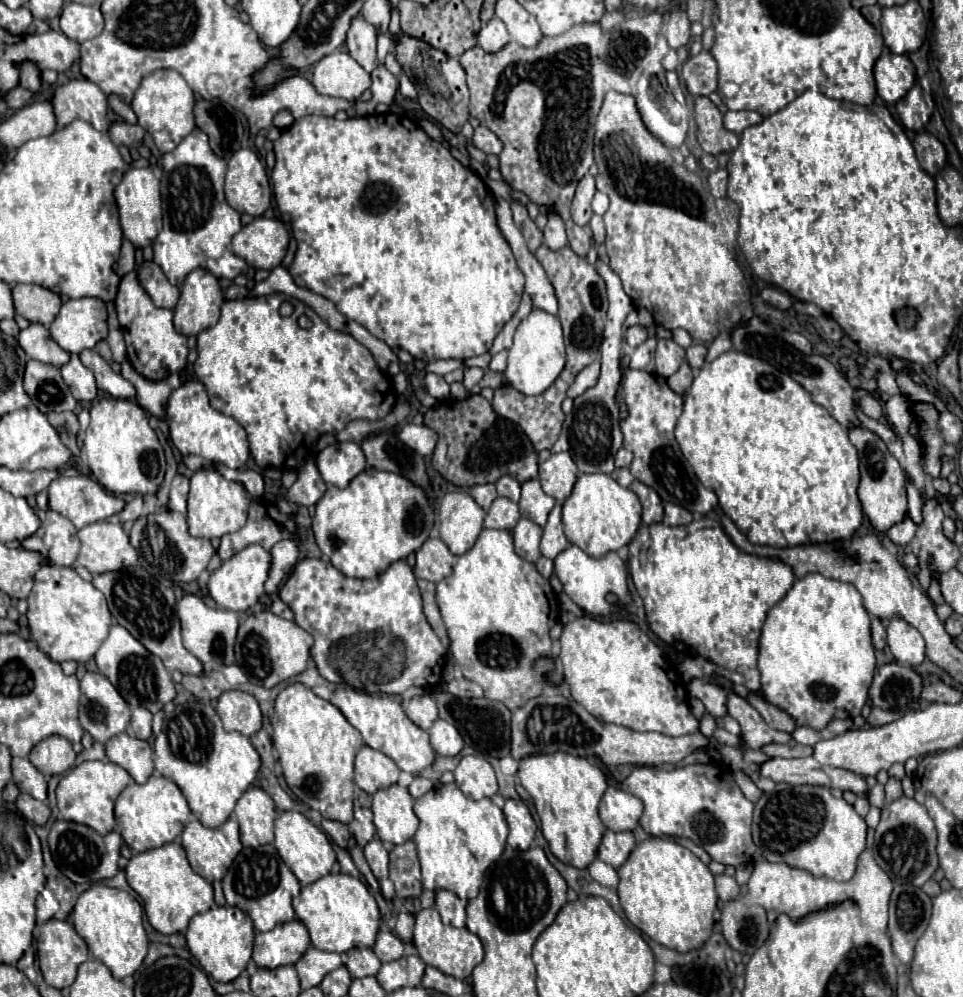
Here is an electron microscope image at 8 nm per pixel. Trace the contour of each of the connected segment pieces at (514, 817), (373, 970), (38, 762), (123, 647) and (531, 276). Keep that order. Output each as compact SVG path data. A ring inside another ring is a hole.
M506 800L504 816L506 816L508 828L510 828L508 844L514 850L530 848L534 834L536 834L536 822L534 822L528 806L522 800Z
M352 948L348 952L348 962L346 968L352 978L366 978L366 976L376 976L380 970L382 962L370 948Z
M50 736L36 744L30 752L30 762L44 774L64 774L70 770L76 762L76 752L72 750L72 744L62 736Z
M120 624L110 628L108 638L104 640L104 644L98 648L96 652L96 666L98 670L114 684L114 688L118 688L118 692L122 694L122 698L134 708L134 706L144 706L148 708L152 714L156 714L158 710L162 710L168 702L174 700L176 696L176 688L174 682L170 678L170 672L166 672L162 660L158 660L158 656L150 654L126 628L122 628Z
M498 200L496 202L496 214L498 214L498 226L500 226L502 234L506 236L508 244L514 252L514 258L518 260L518 268L526 276L526 292L530 294L534 308L556 316L558 314L558 300L556 300L556 294L554 294L554 286L550 284L544 268L538 264L534 254L528 252L522 232L512 222L510 202L508 200Z

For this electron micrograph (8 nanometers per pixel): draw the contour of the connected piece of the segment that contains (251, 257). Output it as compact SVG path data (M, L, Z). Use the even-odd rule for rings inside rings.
M260 216L232 238L230 250L254 268L272 270L284 260L288 242L290 234L280 220Z

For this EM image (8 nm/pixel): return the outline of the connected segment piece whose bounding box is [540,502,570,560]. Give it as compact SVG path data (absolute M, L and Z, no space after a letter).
M556 502L556 506L552 508L548 522L544 526L544 536L540 542L540 552L546 558L556 558L558 552L566 550L570 546L570 542L564 536L564 528L562 528L562 504Z

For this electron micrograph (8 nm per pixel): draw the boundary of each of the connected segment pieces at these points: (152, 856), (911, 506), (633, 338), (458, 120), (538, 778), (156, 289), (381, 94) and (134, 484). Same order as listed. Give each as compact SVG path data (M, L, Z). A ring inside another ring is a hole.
M170 842L160 848L136 854L134 858L130 858L126 866L126 878L132 890L142 898L143 909L150 926L166 936L184 932L192 916L206 912L214 906L212 884L190 868L180 842Z
M908 482L908 514L910 518L920 524L922 522L922 500L920 500L920 492L914 486L914 482Z
M630 326L626 330L626 344L630 344L632 348L638 346L638 344L642 344L646 338L648 338L648 334L646 334L644 326Z
M400 34L394 46L396 60L400 62L404 74L416 84L418 102L422 110L452 132L460 132L464 122L468 120L468 86L466 86L466 72L456 58L450 58L446 52L432 48L420 38Z
M556 752L520 760L518 778L534 800L550 852L564 864L580 870L588 868L596 858L606 832L598 816L598 802L608 787L606 774L588 758Z
M144 262L138 268L138 280L140 280L140 286L150 294L152 302L158 308L174 308L176 306L180 290L166 280L164 272L160 270L160 266L156 262Z
M378 66L372 72L372 102L374 104L392 104L398 92L398 78L390 74L384 66Z
M102 398L90 408L90 426L84 438L84 452L94 478L112 494L152 496L160 490L166 474L164 450L148 424L146 410L134 400Z

